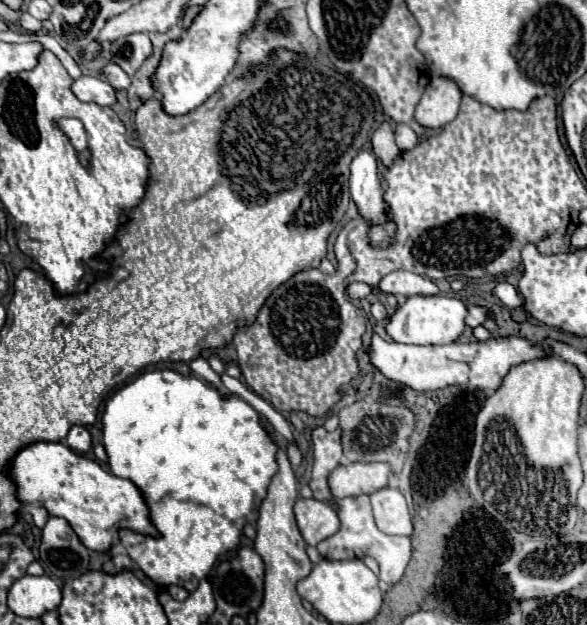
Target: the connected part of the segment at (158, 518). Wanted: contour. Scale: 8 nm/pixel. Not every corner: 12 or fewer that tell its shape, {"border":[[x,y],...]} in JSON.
{"border":[[144,372],[106,402],[112,474],[162,534],[122,546],[192,592],[278,472],[260,412]]}

